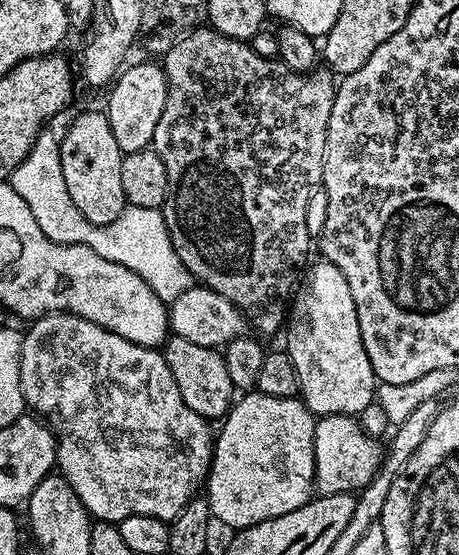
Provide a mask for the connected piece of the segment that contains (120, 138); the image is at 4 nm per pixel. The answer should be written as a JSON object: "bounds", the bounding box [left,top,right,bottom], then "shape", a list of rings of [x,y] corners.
{"bounds":[105,62,167,153],"shape":[[[147,62],[151,63],[133,65],[131,63],[114,80],[113,86],[110,88],[110,90],[112,89],[111,96],[107,99],[107,107],[105,106],[105,114],[113,129],[113,137],[117,139],[117,145],[124,153],[141,151],[152,146],[151,138],[157,129],[157,121],[161,121],[161,113],[165,109],[167,75],[158,62]]]}

